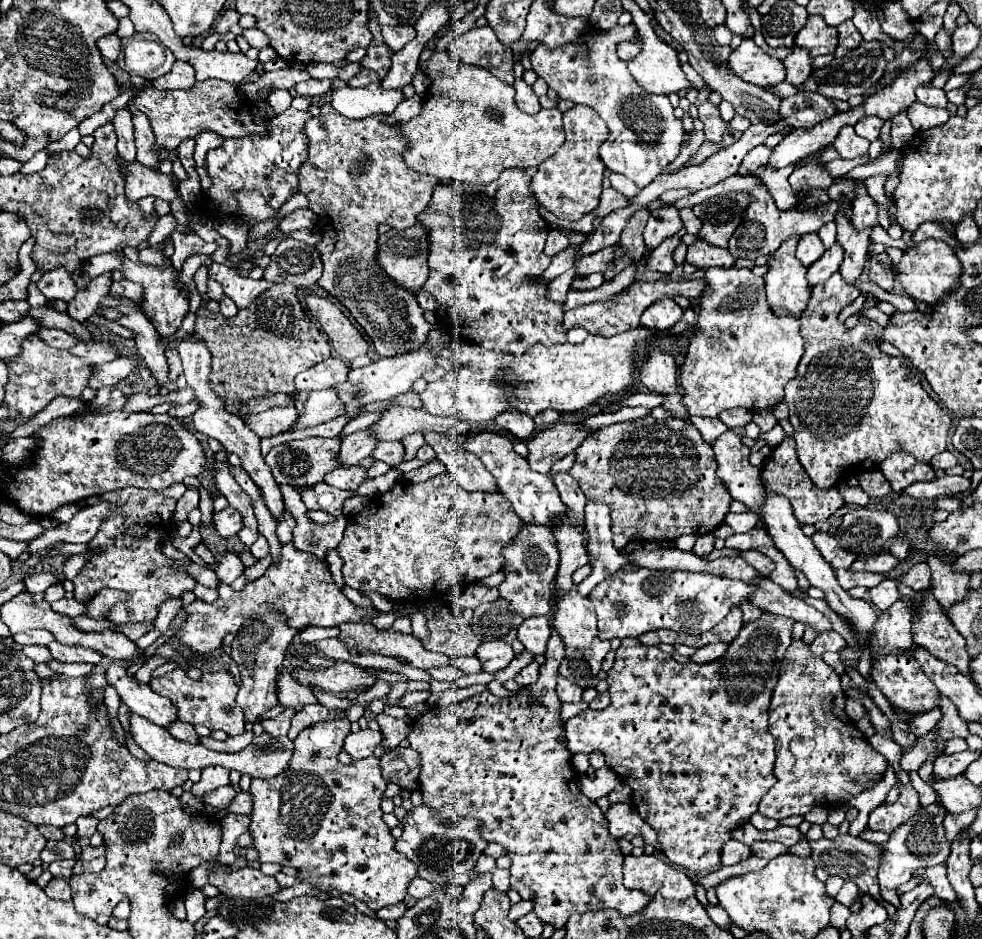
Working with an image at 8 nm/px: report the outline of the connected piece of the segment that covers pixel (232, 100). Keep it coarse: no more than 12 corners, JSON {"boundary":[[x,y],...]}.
{"boundary":[[219,80],[191,90],[145,88],[143,110],[161,148],[215,130],[263,134],[237,86]]}

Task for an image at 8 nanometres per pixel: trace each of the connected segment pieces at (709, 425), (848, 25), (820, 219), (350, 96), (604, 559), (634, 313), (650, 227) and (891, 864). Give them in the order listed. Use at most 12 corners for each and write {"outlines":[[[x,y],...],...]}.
{"outlines":[[[691,416],[707,444],[713,444],[727,426],[719,418]],[[851,20],[839,30],[835,56],[841,58],[863,42]],[[767,186],[729,240],[735,258],[773,254],[791,234],[817,232],[837,202],[783,212]],[[343,86],[331,92],[339,114],[363,120],[391,114],[401,90]],[[587,502],[585,530],[591,576],[583,596],[630,560],[613,546],[609,506]],[[633,282],[615,300],[565,312],[563,330],[615,336],[665,296],[699,300],[707,282]],[[679,208],[653,210],[643,234],[647,248],[657,248],[679,232]],[[937,804],[921,808],[883,846],[881,888],[947,860]]]}

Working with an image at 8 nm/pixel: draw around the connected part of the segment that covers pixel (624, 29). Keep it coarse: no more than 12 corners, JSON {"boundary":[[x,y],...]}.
{"boundary":[[635,26],[537,46],[533,70],[609,128],[599,154],[645,188],[685,130],[619,60]]}

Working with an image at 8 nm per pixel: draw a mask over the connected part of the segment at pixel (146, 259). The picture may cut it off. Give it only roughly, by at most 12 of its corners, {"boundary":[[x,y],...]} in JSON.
{"boundary":[[165,242],[155,248],[139,250],[143,264],[173,266],[167,256],[163,256]]}

